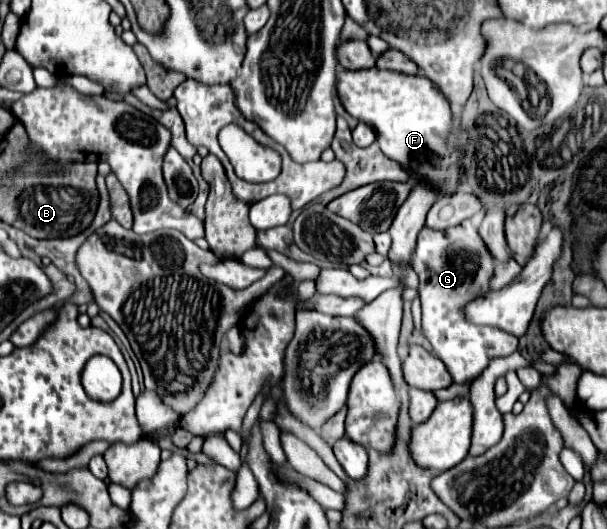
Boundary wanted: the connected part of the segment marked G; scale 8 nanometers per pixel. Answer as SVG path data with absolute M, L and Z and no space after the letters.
M468 219L456 227L444 231L432 231L424 227L418 235L418 245L412 257L412 269L420 277L420 301L422 301L422 329L430 341L438 359L444 361L454 383L474 379L496 357L512 355L518 349L518 337L500 327L474 325L464 319L464 307L472 299L484 297L490 291L490 279L494 277L492 253L480 239L478 227Z

